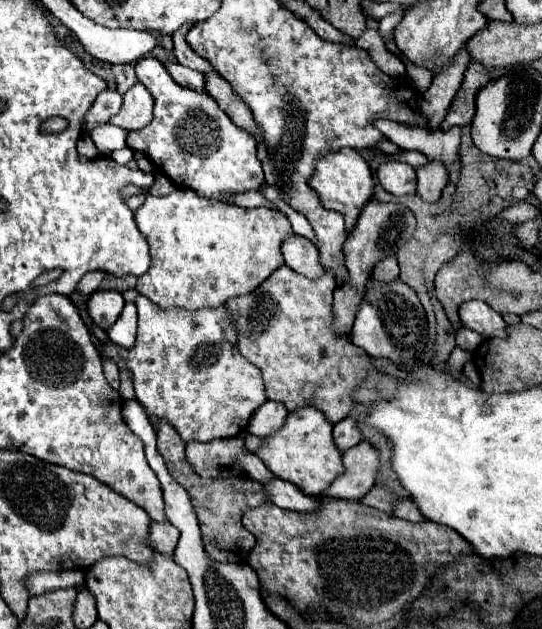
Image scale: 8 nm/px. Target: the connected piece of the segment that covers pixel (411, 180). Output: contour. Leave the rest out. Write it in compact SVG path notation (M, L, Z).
M385 162L385 164L381 164L377 168L377 178L379 178L379 184L395 196L413 194L417 190L415 170L413 170L413 166L403 164L403 162Z

